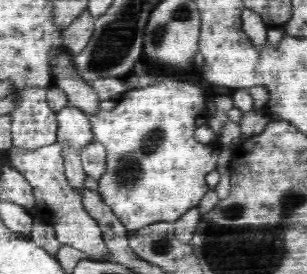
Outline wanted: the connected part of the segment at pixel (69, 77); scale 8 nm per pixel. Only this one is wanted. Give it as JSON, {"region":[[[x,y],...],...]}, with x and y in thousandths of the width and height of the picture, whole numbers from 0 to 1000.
{"region":[[[212,175],[189,179],[163,208],[173,310],[195,318],[218,343],[221,383],[257,394],[287,423],[309,420],[326,394],[329,365],[296,303],[280,303],[248,245],[241,245],[241,197]]]}

